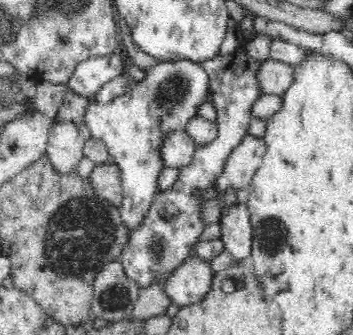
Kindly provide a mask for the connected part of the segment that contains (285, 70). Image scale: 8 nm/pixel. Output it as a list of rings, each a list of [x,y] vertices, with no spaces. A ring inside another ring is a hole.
[[[271,58],[260,63],[255,72],[259,85],[259,96],[264,94],[281,95],[289,84],[293,84],[293,66]]]

